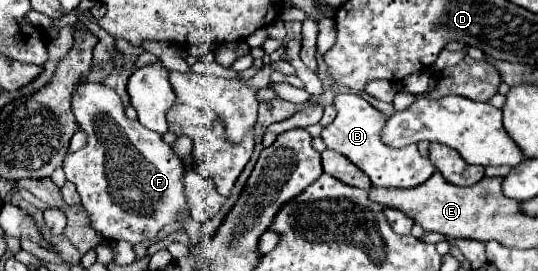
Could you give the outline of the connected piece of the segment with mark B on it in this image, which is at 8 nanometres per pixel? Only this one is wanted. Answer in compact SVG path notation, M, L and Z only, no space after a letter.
M345 93L335 97L337 117L331 125L323 127L321 135L325 139L325 145L337 153L343 153L351 163L355 163L361 171L367 173L373 185L385 185L385 187L415 187L427 181L435 173L435 165L431 165L429 159L421 157L415 143L405 145L403 149L391 149L383 143L381 131L387 123L387 115L375 109L371 103L367 103L361 95Z

